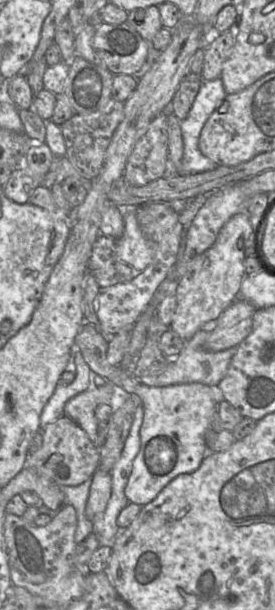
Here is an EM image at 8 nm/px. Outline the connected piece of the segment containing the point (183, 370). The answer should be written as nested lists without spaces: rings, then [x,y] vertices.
[[[200,331],[186,341],[180,354],[155,378],[155,387],[201,383],[217,386],[224,378],[237,347],[211,352],[203,348],[210,332]]]

